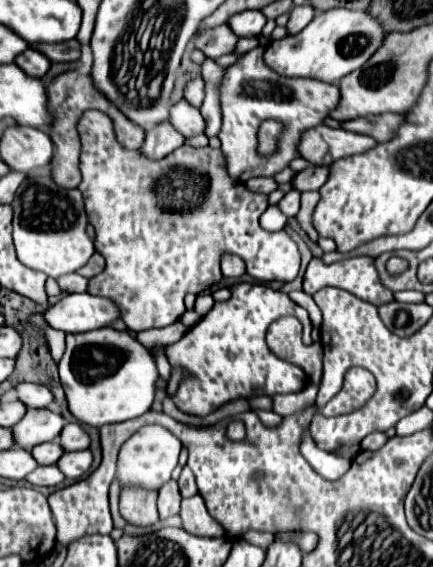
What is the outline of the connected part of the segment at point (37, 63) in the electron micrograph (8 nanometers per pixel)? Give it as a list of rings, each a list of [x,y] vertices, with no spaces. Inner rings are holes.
[[[28,48],[26,52],[22,52],[18,58],[16,58],[16,64],[30,76],[34,78],[44,78],[52,66],[52,62],[40,54],[36,48]]]

